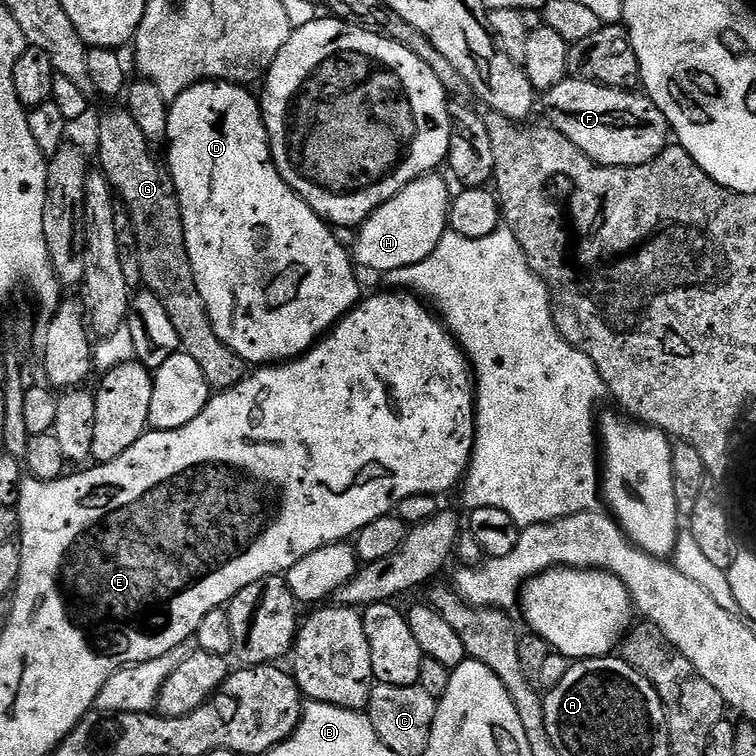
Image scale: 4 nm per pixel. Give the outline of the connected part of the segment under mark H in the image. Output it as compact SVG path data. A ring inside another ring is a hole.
M429 174L410 182L394 198L372 211L371 216L359 225L354 247L354 260L361 269L387 274L414 266L422 258L434 254L434 246L442 239L448 227L450 191L440 174Z

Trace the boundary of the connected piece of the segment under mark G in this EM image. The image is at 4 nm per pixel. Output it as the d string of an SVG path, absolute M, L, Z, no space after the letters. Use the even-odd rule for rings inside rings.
M128 111L112 112L101 122L98 168L108 179L123 209L130 213L130 232L131 235L136 235L134 243L140 263L140 278L143 287L154 293L158 302L162 302L162 306L166 306L166 314L170 314L170 322L174 322L174 330L178 330L180 335L181 349L202 366L210 388L216 392L225 392L228 388L235 388L238 382L242 382L250 368L242 357L234 354L230 346L226 346L226 342L222 342L222 338L218 338L218 334L214 334L214 326L208 317L206 302L202 302L202 294L198 294L198 286L194 282L194 270L190 266L190 254L186 250L182 210L176 197L172 173L162 163L161 157L160 160L156 157L156 152L157 149L146 138L146 134L142 134L138 122L134 122L134 118Z

